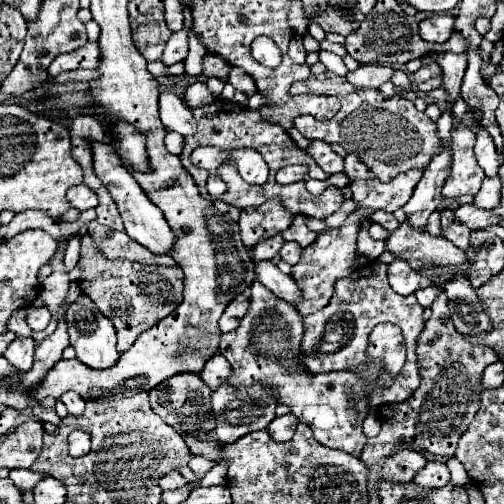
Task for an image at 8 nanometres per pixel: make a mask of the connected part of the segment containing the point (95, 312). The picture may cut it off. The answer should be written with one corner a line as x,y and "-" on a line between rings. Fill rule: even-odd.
80,294
76,298
76,302
70,304
68,308
68,334
70,334
70,346
76,350
78,358
96,370
106,370
112,368
112,364
116,364
116,360
120,358
120,352
116,350
116,330
112,326
112,322
106,320
106,316
96,308
96,304

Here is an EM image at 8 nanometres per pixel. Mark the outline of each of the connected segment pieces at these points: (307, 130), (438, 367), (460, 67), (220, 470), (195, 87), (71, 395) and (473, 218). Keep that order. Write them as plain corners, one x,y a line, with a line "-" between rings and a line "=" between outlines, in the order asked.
324,72
310,76
290,86
290,95
316,94
338,96
342,110
326,122
318,122
311,115
302,115
294,120
298,132
310,140
322,140
326,144
340,144
348,154
356,154
382,182
390,182
400,172
410,168
426,168
428,160
440,152
440,138
436,136
436,124
414,108
414,102
394,94
386,96
374,88
356,88
346,78
=
444,290
432,304
432,316
424,326
424,332
416,342
416,356
420,366
422,384
412,394
412,398
392,404
386,412
386,418
380,418
382,430
376,438
368,438
360,460
370,466
378,464
382,458
388,458
400,448
412,448
426,456
448,460
456,452
460,436
466,432
476,412
480,410
480,392
482,392
482,372
488,364
496,362
498,356
492,348
484,344
470,344
460,336
450,320
448,298
=
438,54
438,66
444,70
444,88
450,92
450,104
460,94
460,84
466,72
466,56
464,54
=
222,462
222,464
216,464
202,480
200,480
200,484
202,486
214,486
214,484
226,484
226,468
228,468
228,464
226,462
=
196,82
186,90
182,100
184,100
186,108
198,108
198,104
212,104
214,96
210,94
210,90
204,82
=
66,392
60,400
66,404
68,412
74,414
74,416
80,416
84,412
84,398
78,396
76,392
=
474,204
460,206
460,208
456,210
456,218
462,220
470,230
482,230
482,228
488,228
488,226
492,226
492,224
500,224
500,218
494,216
492,210
476,208

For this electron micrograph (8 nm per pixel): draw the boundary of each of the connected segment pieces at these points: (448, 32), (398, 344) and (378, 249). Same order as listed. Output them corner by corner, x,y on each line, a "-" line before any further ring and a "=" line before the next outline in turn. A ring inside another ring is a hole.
434,14
420,22
420,38
428,42
446,42
452,36
456,16
452,14
=
378,324
370,334
366,354
368,358
384,362
384,374
378,382
384,386
392,384
392,378
402,370
406,360
406,348
400,328
396,324
=
364,222
364,226
360,228
358,252
362,256
366,256
368,260
376,260
384,252
384,242
378,242
378,240
372,240
370,238
370,234
368,234
368,222

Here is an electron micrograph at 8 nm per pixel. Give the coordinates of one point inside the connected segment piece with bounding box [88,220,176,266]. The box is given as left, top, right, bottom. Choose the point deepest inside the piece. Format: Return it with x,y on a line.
113,244

